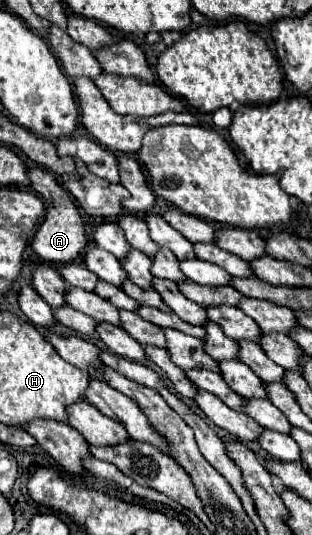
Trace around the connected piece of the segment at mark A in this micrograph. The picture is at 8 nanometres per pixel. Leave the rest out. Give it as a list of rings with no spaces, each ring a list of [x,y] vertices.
[[[31,169],[31,187],[35,193],[41,195],[41,199],[45,201],[47,213],[45,219],[41,223],[41,227],[35,233],[35,239],[31,243],[33,251],[45,261],[45,263],[53,263],[53,265],[67,265],[77,261],[83,255],[83,249],[87,247],[87,235],[85,235],[85,227],[83,227],[83,219],[73,203],[73,199],[69,197],[69,193],[57,183],[57,179],[45,171],[45,169]]]

